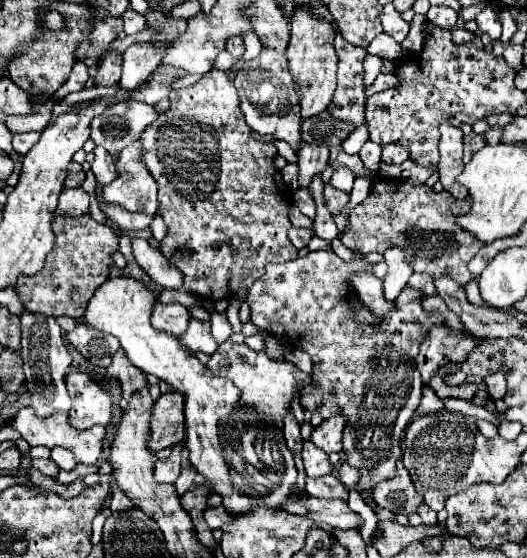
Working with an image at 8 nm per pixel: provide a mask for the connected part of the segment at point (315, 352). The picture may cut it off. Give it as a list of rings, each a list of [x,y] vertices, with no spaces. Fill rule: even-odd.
[[[328,250],[312,252],[284,264],[268,264],[264,276],[258,278],[256,284],[252,284],[252,288],[248,290],[246,302],[252,308],[250,320],[258,328],[276,336],[278,340],[292,342],[296,348],[302,348],[310,354],[314,366],[312,384],[310,390],[302,390],[300,404],[304,410],[320,412],[322,418],[330,418],[334,414],[344,414],[348,418],[348,428],[356,432],[344,432],[342,452],[346,456],[346,462],[362,472],[358,492],[366,492],[372,490],[380,480],[392,476],[396,462],[402,458],[402,434],[420,404],[424,388],[420,372],[418,368],[414,368],[420,336],[424,336],[424,332],[428,332],[432,324],[442,324],[444,320],[438,312],[426,312],[420,304],[425,296],[409,286],[393,301],[394,310],[388,316],[372,314],[346,286],[350,274],[354,272],[372,272],[372,264],[362,262],[358,256],[354,258],[354,262],[346,264]]]

